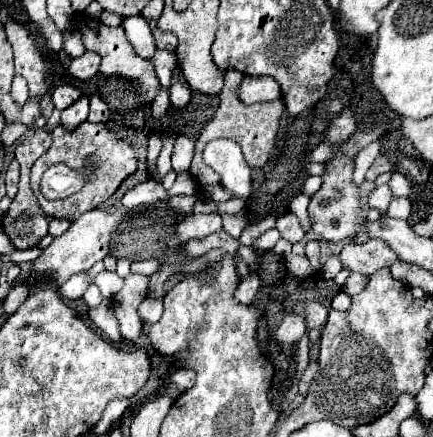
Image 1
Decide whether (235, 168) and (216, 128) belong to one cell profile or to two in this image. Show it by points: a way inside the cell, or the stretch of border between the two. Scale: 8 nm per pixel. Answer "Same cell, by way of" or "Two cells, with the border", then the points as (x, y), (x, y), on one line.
Two cells, with the border (205, 149), (205, 146), (209, 142), (212, 142), (213, 140), (229, 139), (233, 142), (236, 142), (240, 146), (240, 149), (243, 151), (246, 162)

